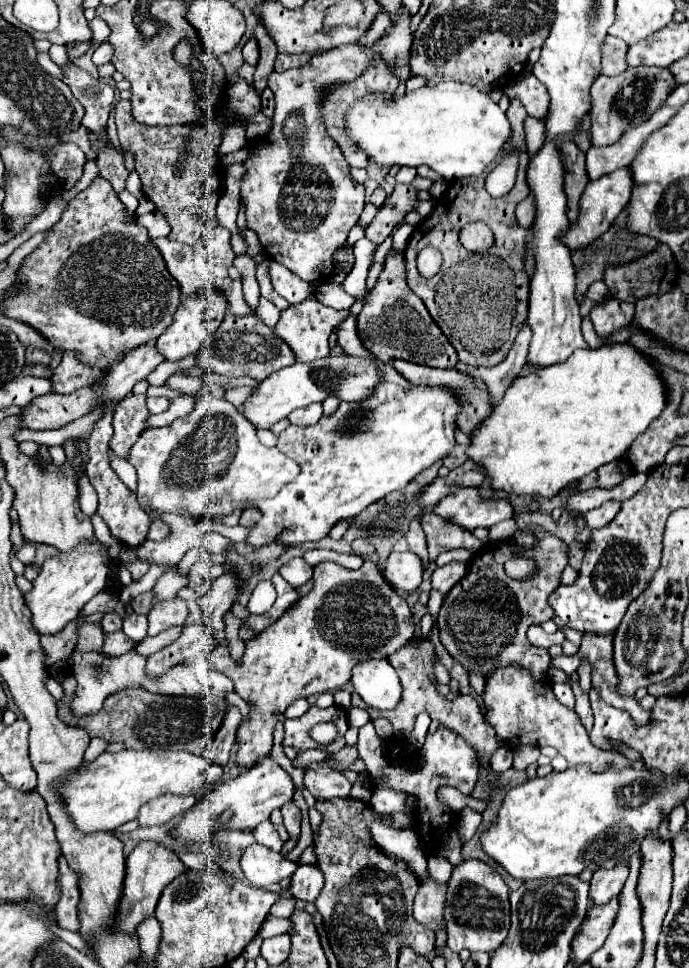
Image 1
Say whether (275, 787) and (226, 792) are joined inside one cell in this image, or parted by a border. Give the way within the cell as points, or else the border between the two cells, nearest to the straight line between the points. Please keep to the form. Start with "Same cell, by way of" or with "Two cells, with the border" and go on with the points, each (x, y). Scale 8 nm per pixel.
Same cell, by way of (271, 783)

